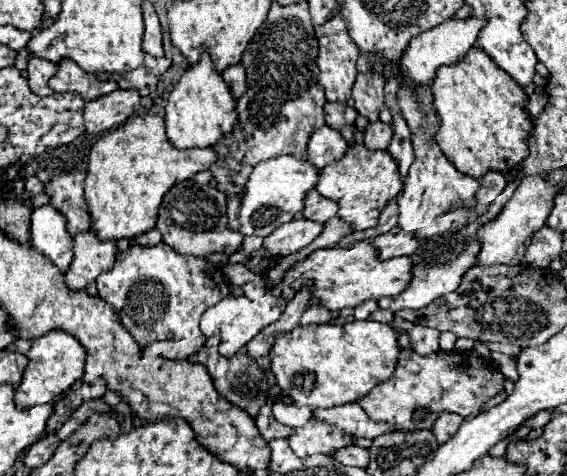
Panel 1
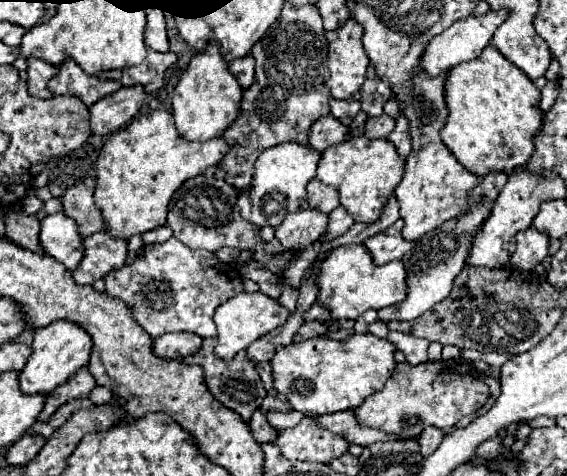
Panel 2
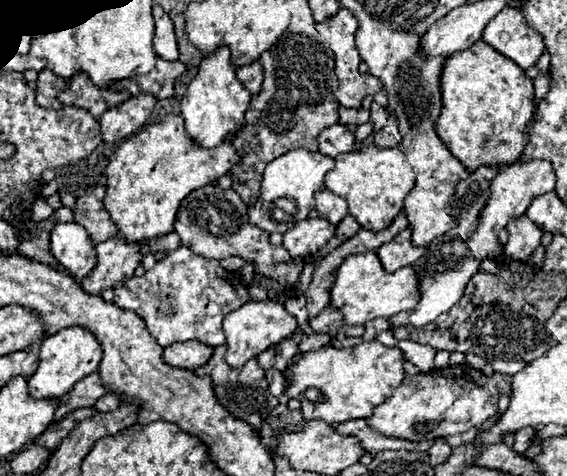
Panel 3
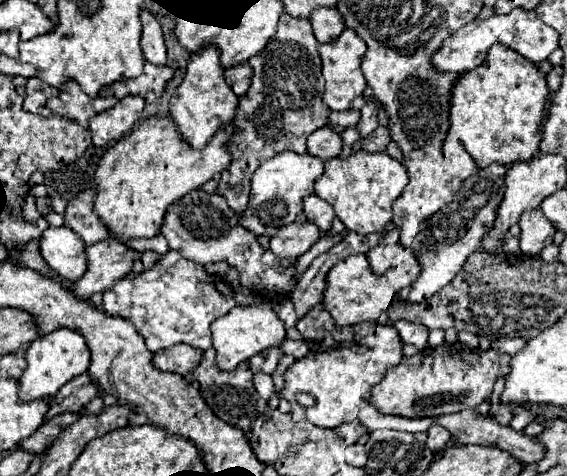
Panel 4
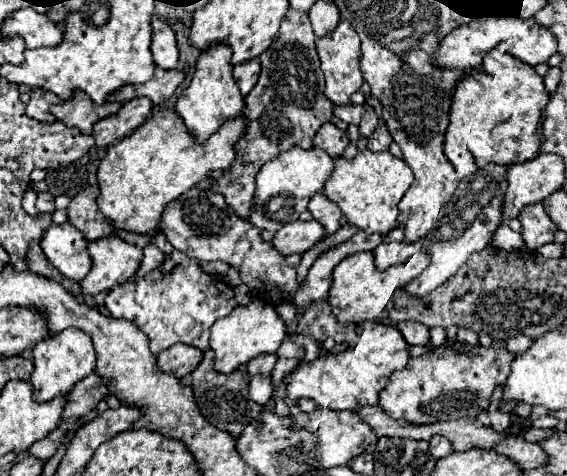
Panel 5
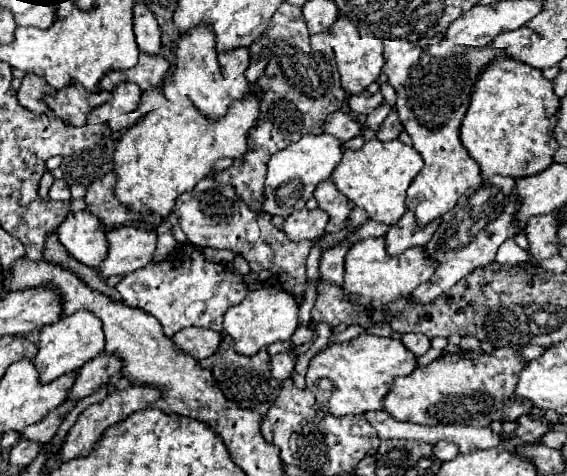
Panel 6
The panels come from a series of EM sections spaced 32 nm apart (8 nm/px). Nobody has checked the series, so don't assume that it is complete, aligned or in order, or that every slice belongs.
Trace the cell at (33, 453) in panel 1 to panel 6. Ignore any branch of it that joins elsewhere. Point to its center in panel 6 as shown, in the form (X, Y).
(22, 454)

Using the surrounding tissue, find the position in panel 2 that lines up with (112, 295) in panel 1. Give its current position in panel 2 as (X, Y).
(120, 289)

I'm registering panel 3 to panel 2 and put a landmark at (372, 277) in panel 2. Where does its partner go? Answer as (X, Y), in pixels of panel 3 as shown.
(380, 285)

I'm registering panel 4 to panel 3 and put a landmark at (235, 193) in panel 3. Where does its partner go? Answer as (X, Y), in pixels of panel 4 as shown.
(223, 197)

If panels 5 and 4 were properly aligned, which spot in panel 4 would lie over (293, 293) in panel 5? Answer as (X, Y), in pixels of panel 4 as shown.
(291, 294)

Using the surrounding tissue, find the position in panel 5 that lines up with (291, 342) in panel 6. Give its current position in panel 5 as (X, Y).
(275, 359)

